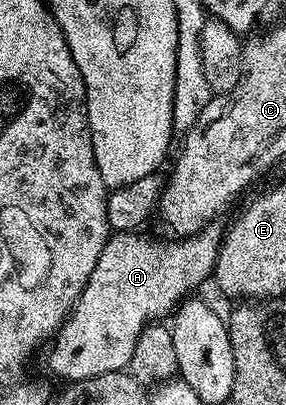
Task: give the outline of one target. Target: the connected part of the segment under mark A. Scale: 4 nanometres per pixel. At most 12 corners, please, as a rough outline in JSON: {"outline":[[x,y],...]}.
{"outline":[[212,222],[108,235],[46,349],[63,382],[124,371],[214,273]]}

